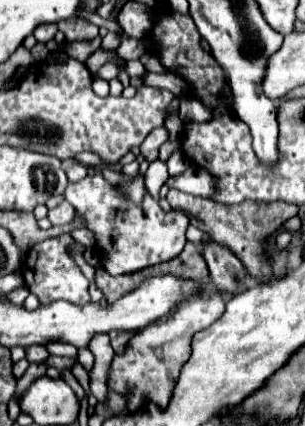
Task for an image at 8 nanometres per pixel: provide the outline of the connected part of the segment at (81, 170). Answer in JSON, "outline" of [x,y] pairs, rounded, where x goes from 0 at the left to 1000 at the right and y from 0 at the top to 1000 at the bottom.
{"outline":[[[236,380],[216,394],[216,413],[223,413],[230,427],[256,427],[256,423],[269,423],[282,413],[282,390],[262,385],[262,380]]]}

